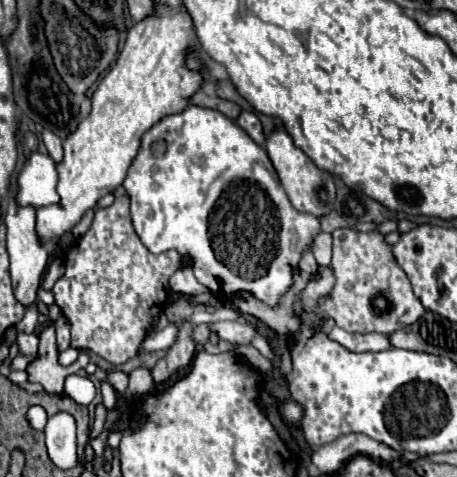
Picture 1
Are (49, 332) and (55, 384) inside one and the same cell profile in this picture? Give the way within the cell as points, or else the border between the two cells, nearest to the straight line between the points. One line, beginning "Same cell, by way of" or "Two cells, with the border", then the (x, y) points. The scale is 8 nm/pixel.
Same cell, by way of (52, 358)

